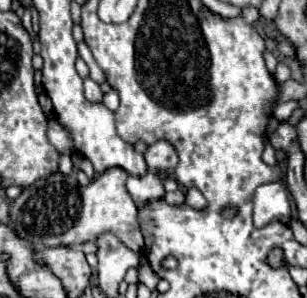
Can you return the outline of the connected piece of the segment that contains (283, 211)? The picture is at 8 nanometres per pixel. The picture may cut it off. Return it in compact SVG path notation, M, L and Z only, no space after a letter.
M271 182L257 186L253 194L253 222L257 228L279 220L289 222L291 218L291 206L289 206L289 194L283 182Z

